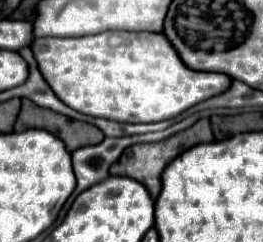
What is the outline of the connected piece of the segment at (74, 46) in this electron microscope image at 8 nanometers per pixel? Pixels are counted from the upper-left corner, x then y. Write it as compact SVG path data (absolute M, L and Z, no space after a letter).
M108 30L92 36L73 38L45 37L32 42L32 54L38 62L38 68L54 94L70 108L88 114L100 116L118 122L160 122L178 116L190 106L208 100L230 86L230 78L216 72L194 72L182 66L174 48L162 34L154 32L124 32Z

